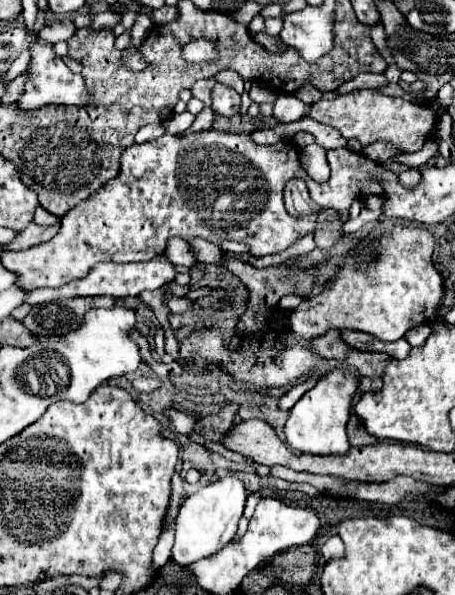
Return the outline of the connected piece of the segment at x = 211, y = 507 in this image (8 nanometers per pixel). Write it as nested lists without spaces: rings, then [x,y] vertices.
[[[224,477],[218,479],[200,491],[192,493],[178,511],[176,525],[174,525],[174,547],[172,547],[172,561],[180,565],[190,565],[198,559],[210,557],[224,549],[226,543],[232,541],[238,529],[238,521],[244,511],[248,491],[244,483],[236,477]]]

